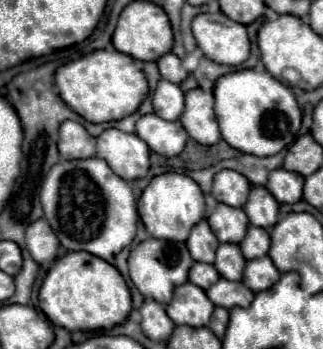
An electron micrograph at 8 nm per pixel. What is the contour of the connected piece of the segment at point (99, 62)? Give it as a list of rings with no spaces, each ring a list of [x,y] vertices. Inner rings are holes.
[[[97,50],[59,66],[55,72],[55,86],[63,102],[93,124],[121,120],[133,114],[149,92],[141,66],[131,56],[119,54],[117,50]]]

